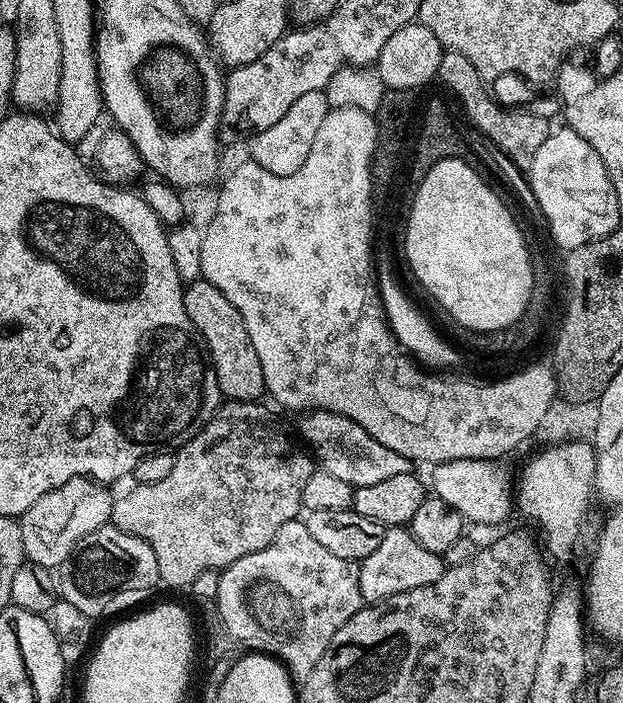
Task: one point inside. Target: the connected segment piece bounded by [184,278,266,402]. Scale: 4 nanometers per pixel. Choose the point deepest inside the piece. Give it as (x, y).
(238, 376)

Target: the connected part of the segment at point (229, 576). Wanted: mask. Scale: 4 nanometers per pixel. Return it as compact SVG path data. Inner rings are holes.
M297 518L281 526L278 534L274 534L270 546L262 546L262 550L254 550L254 554L246 554L246 558L238 558L238 562L234 562L220 572L215 603L219 623L233 637L237 645L245 644L248 647L245 649L251 650L253 653L276 657L287 668L288 675L292 677L293 681L302 682L308 677L310 670L314 670L314 666L318 666L318 658L322 658L322 654L326 654L326 646L330 646L330 638L334 638L334 634L338 634L338 630L342 630L342 626L346 626L346 622L350 622L350 618L354 618L354 614L358 614L358 610L365 607L366 601L362 598L359 563L346 558L338 558L338 554L330 554L330 550L326 550L326 546L321 546L314 539L314 534L310 534L307 523L303 519Z

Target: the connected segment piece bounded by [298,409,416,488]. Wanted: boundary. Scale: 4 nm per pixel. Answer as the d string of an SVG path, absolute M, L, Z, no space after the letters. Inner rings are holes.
M311 409L301 416L303 417L298 428L305 440L303 443L313 454L321 471L334 474L336 478L346 481L353 487L370 486L397 474L412 473L416 470L415 461L382 445L372 435L367 434L362 426L358 426L352 419L348 419L344 415L338 415L332 411Z

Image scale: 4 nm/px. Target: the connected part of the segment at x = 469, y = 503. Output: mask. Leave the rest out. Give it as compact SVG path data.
M447 460L431 469L430 488L446 506L454 506L465 521L476 524L500 524L504 512L514 508L514 476L494 460Z

